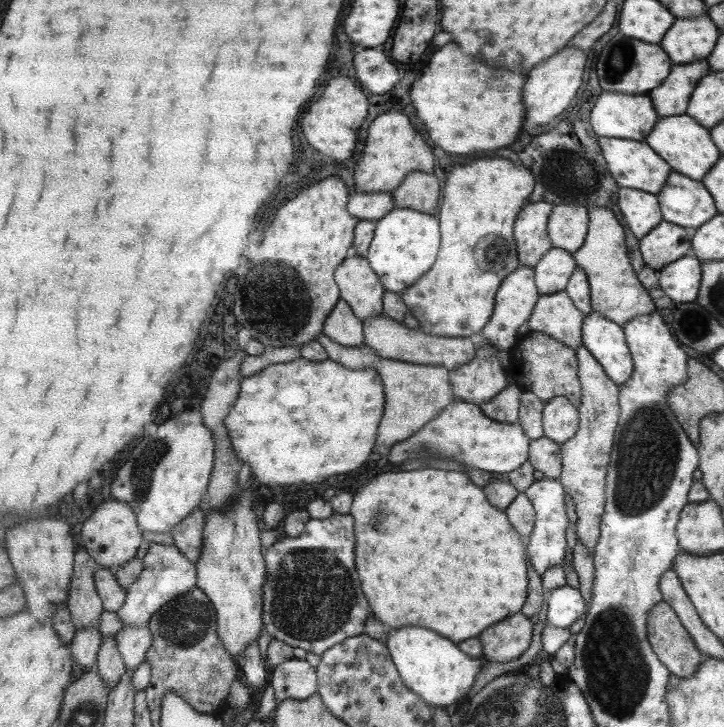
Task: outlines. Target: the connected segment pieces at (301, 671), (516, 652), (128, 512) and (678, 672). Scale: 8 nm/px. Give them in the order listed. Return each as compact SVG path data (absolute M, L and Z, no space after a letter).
M290 659L271 667L268 684L275 690L277 706L283 700L306 700L317 692L317 672L306 659Z
M520 612L512 618L506 618L504 622L498 622L492 626L492 630L484 630L484 634L478 637L482 643L482 656L486 660L510 662L528 650L532 638L532 622Z
M116 499L101 503L83 526L82 545L100 567L115 569L126 564L136 556L142 544L142 528L138 523L138 515L128 503Z
M667 602L659 603L656 610L651 610L652 618L647 618L651 646L656 646L655 653L660 654L660 662L664 662L672 675L682 678L694 676L705 656L696 646L676 610Z

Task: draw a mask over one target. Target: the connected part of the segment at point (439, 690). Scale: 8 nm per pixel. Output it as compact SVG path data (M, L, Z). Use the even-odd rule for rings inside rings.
M406 626L402 630L387 629L384 640L403 675L403 682L434 708L446 708L460 700L460 696L464 696L466 690L470 690L470 686L474 684L474 676L480 672L482 666L480 660L466 656L448 638L442 638L436 632L418 626Z

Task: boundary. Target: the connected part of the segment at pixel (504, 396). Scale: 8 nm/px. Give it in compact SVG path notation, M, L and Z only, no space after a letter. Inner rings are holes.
M508 383L503 393L492 398L490 402L480 405L484 413L501 423L516 423L518 420L518 408L520 408L520 390L515 384Z

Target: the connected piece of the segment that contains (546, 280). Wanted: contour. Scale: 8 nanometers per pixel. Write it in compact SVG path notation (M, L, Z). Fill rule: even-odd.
M553 248L534 266L535 282L540 294L554 294L567 289L572 274L578 269L574 254Z

